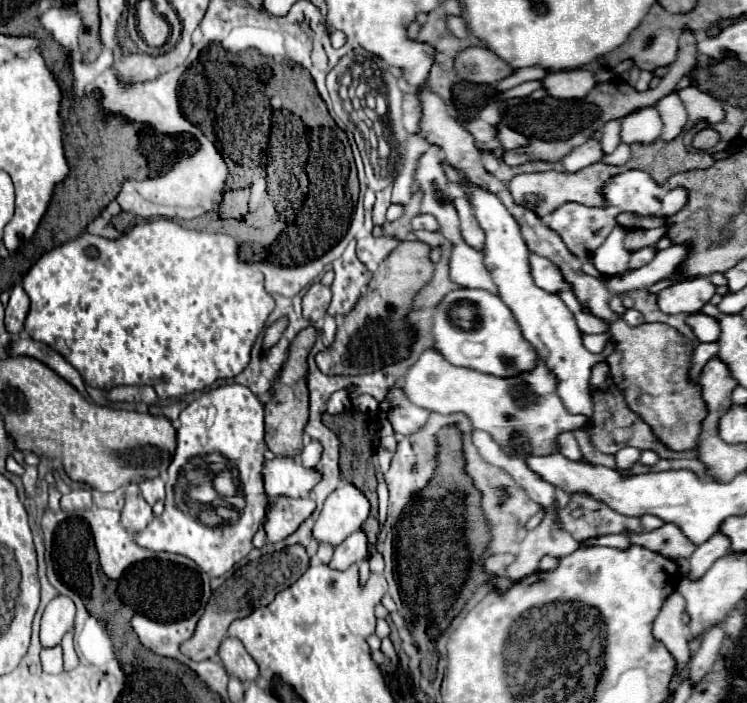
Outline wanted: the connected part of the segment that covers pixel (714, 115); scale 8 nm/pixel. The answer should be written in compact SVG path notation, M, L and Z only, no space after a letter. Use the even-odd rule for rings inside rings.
M694 85L680 89L678 95L680 95L682 103L692 103L692 107L688 105L692 125L700 119L706 119L708 123L718 123L724 119L724 109L722 109L720 101L716 101L712 95L696 89Z

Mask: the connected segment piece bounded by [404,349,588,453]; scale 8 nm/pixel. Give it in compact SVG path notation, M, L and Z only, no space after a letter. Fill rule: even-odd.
M434 349L422 353L418 363L404 377L404 393L414 405L422 409L436 411L442 415L448 413L466 413L476 429L490 433L500 445L512 437L516 441L516 433L512 433L512 425L520 425L528 437L532 437L532 445L536 445L536 453L552 453L552 449L560 451L558 435L566 431L584 429L588 417L574 415L564 409L556 393L556 375L544 365L542 357L536 357L536 369L532 373L520 373L520 377L492 377L486 373L476 373L474 369L456 367ZM508 413L516 417L512 425L508 425Z

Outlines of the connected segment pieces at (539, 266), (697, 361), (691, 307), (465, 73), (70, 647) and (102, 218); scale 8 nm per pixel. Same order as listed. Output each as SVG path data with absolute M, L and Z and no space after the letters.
M532 253L530 255L530 267L532 267L532 277L538 287L558 293L558 291L568 291L568 281L560 277L560 269L552 265L552 261L544 261L544 257Z
M698 343L696 351L694 351L694 361L692 361L692 371L690 371L690 379L696 381L698 375L702 373L702 367L706 365L708 359L712 359L714 355L718 355L718 345L714 343Z
M708 277L678 279L656 293L660 311L664 313L696 313L716 293L716 285Z
M468 47L460 51L454 67L460 79L488 85L496 85L514 73L508 63L500 61L500 57L496 57L496 53L486 47Z
M68 631L62 639L62 649L64 649L64 669L72 669L78 665L78 655L74 651L74 643L72 643L72 637L74 633Z
M112 201L112 203L88 225L88 233L100 235L100 237L106 237L106 239L118 239L118 237L122 237L122 235L124 235L122 231L116 231L114 227L110 227L110 219L112 219L112 215L116 215L118 211L120 211L118 205Z

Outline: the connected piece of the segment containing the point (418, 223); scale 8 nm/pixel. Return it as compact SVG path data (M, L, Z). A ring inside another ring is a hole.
M416 215L412 219L412 229L430 229L438 231L438 221L432 215Z

